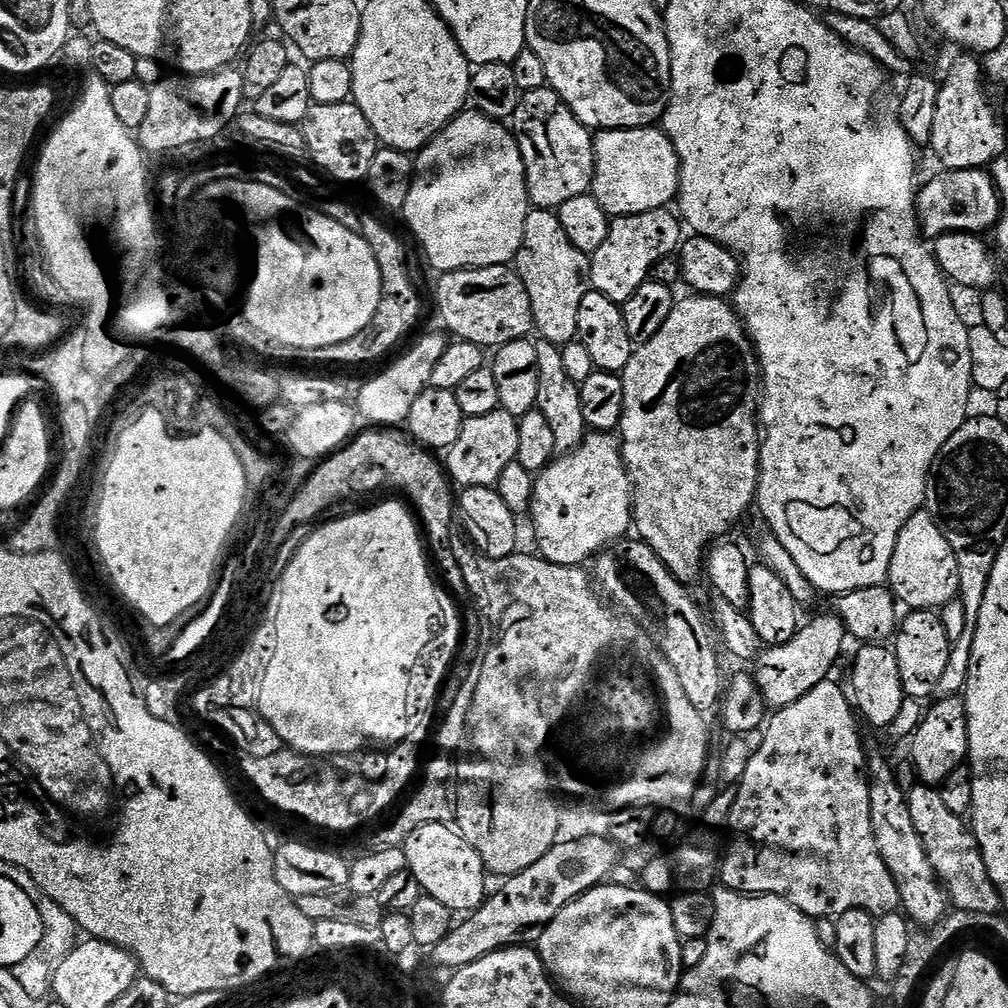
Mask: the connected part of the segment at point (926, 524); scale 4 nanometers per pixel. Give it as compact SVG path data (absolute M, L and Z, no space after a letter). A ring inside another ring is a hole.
M926 510L915 512L902 526L898 542L894 542L894 558L890 558L886 584L908 610L939 610L959 597L958 562L954 550L950 550L946 534L938 530L938 522L934 522Z

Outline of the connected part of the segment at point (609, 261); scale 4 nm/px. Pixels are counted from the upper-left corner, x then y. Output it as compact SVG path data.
M668 208L615 217L608 225L606 242L602 242L602 246L591 253L591 287L606 294L606 298L616 304L624 305L634 294L634 290L638 290L638 286L650 279L656 263L673 255L681 247L680 228L682 229L681 217Z

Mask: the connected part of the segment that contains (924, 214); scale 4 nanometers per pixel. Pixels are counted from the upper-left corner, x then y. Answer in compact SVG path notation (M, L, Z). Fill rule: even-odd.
M970 169L966 171L942 170L917 191L916 213L917 224L921 235L928 240L935 240L948 232L985 233L984 230L993 229L1000 216L1000 200L998 190L985 169Z

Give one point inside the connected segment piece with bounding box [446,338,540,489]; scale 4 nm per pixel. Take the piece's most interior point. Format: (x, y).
(488, 445)

